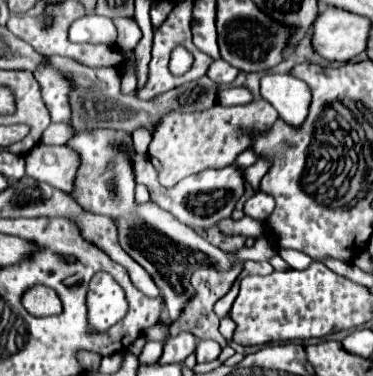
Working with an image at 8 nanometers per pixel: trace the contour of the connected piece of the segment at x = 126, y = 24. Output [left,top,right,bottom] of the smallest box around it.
[112,17,142,49]

